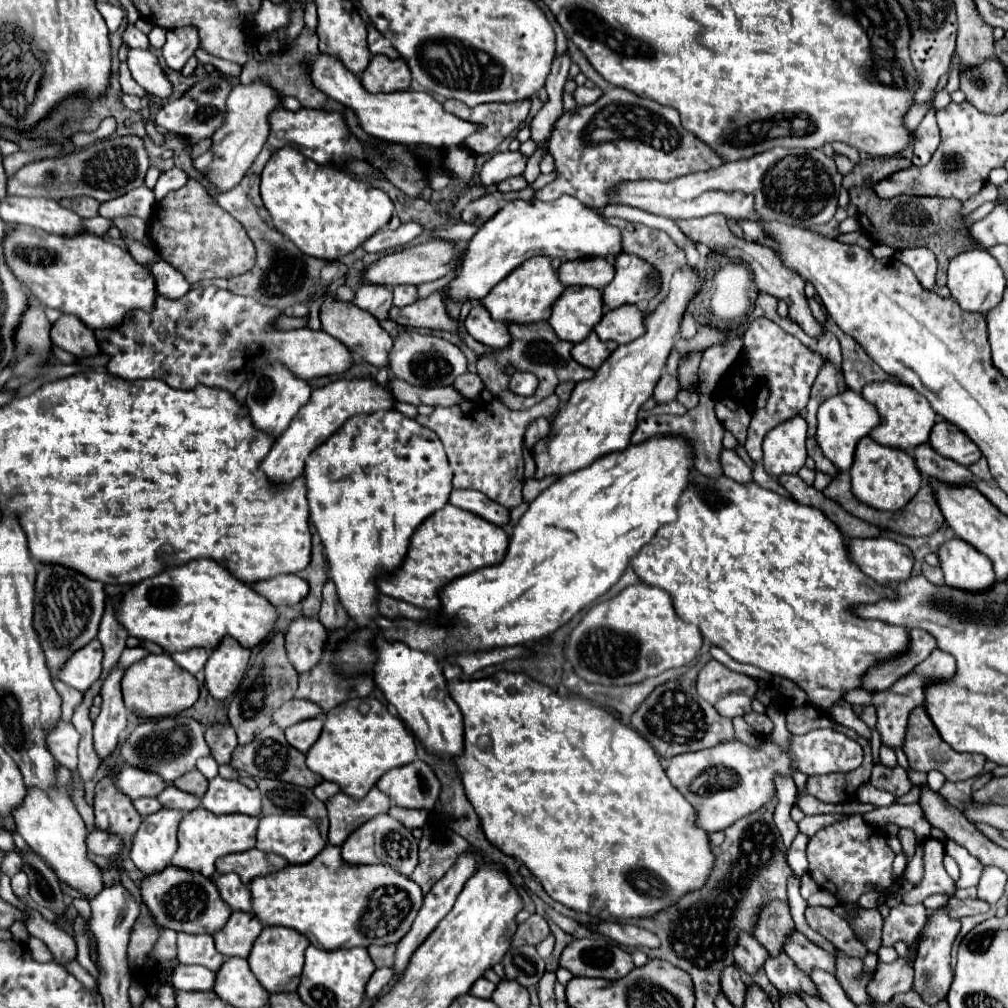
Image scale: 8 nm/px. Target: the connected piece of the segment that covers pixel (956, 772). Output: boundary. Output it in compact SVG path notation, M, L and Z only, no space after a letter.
M917 707L911 715L909 715L909 729L907 729L907 737L905 737L905 745L903 751L909 759L911 769L915 771L931 771L937 769L945 775L947 781L965 781L969 777L977 777L983 771L983 763L985 757L983 755L971 755L971 753L957 753L955 749L951 749L939 735L939 731L935 729L933 721L929 719L925 707Z

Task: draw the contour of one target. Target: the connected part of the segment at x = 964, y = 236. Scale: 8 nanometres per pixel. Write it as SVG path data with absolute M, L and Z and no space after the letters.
M851 189L849 191L851 203L857 207L857 219L869 239L873 243L883 243L893 249L907 249L907 247L927 247L935 251L939 269L937 269L937 287L943 287L947 277L949 261L973 249L973 241L969 235L969 227L965 225L965 217L961 213L963 203L959 199L939 199L939 197L907 197L899 195L893 199L881 199L873 189Z

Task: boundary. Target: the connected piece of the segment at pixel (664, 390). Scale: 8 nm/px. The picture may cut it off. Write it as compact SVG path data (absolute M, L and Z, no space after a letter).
M665 370L654 389L654 399L657 403L668 403L676 399L677 393L680 390L679 381L677 378L668 374Z

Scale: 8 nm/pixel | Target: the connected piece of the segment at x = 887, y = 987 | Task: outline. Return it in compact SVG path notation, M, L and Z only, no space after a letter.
M921 935L917 937L915 945L909 949L907 957L899 957L895 963L877 963L875 979L869 983L869 995L883 1003L889 1001L895 993L905 993L913 989L913 959L917 955Z

